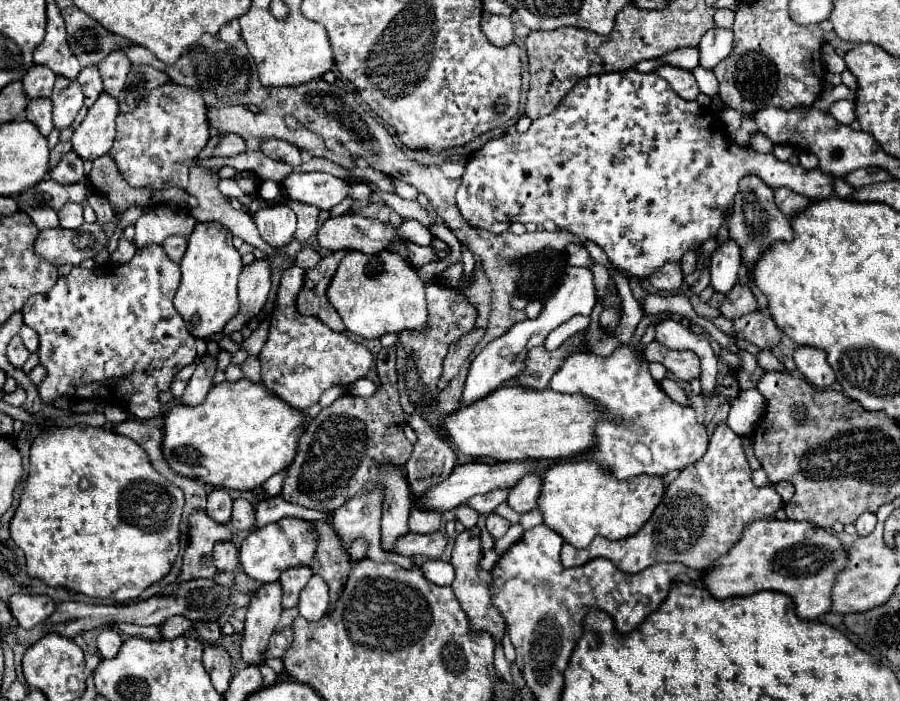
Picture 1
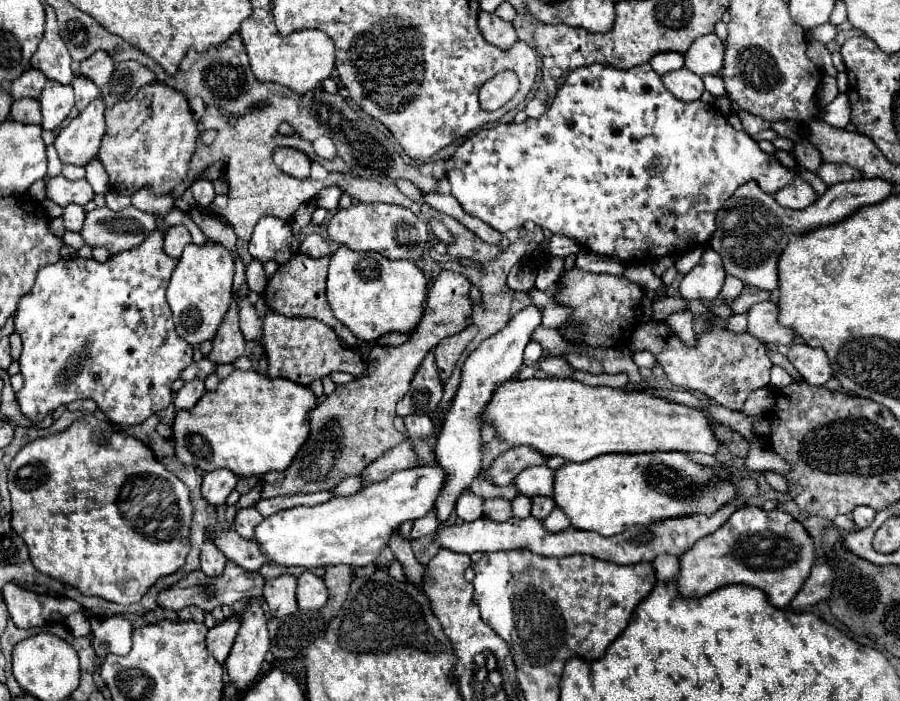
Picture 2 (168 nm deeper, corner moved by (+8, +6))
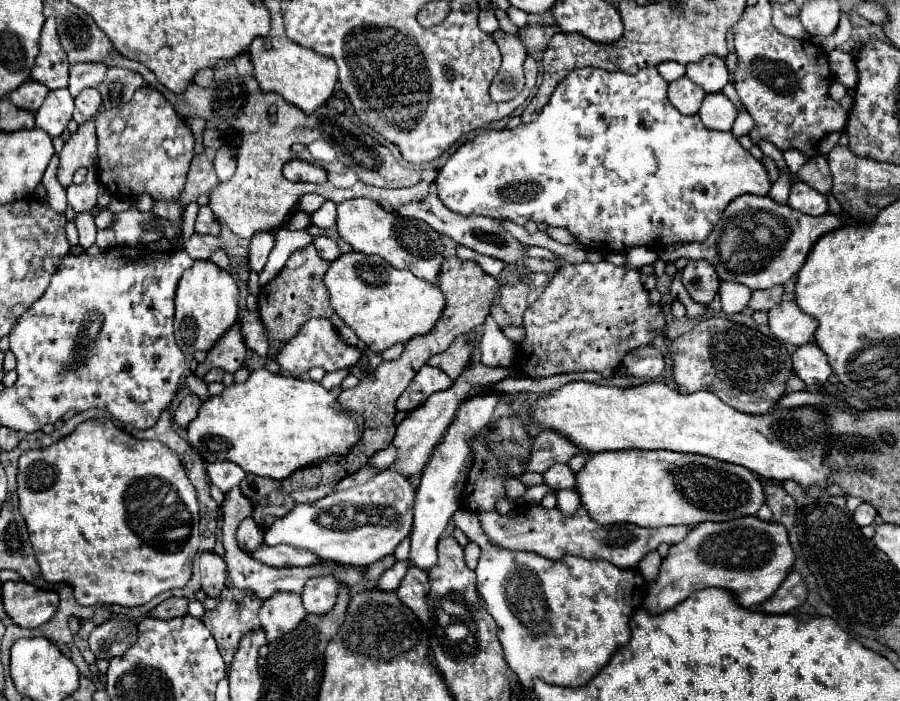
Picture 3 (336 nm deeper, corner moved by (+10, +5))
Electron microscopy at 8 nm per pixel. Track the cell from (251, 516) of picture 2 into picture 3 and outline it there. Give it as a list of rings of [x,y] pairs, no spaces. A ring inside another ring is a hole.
[[[245,518],[239,524],[237,542],[239,542],[239,548],[245,552],[251,552],[253,548],[257,548],[257,544],[263,542],[263,530],[259,528],[259,524],[253,518]]]

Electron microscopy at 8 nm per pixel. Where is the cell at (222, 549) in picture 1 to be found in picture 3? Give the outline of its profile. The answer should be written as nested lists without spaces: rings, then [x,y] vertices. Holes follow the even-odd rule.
[[[201,552],[199,564],[201,564],[203,590],[207,592],[207,596],[217,598],[221,594],[221,590],[225,588],[225,578],[227,578],[223,558],[215,552]]]

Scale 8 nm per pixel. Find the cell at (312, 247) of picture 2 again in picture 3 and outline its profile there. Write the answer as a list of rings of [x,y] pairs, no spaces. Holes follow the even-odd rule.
[[[323,234],[313,238],[313,246],[317,248],[319,256],[321,256],[323,260],[327,260],[327,262],[333,262],[333,260],[341,254],[339,248],[337,248],[337,244],[335,244],[335,240],[329,238],[329,236],[323,236]]]

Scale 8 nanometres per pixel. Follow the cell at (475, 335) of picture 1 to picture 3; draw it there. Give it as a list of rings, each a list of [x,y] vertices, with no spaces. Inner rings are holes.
[[[475,332],[461,334],[461,336],[457,336],[453,340],[453,344],[445,352],[435,354],[429,360],[429,364],[441,368],[451,380],[457,380],[461,376],[461,372],[465,370],[465,366],[469,364],[469,358],[471,358],[471,352],[473,352],[473,344],[475,344]]]

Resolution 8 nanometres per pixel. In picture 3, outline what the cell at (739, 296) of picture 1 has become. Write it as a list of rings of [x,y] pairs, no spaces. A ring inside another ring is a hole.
[[[783,286],[769,288],[769,290],[755,290],[755,292],[751,294],[749,308],[751,308],[751,310],[763,310],[763,312],[767,312],[769,308],[773,308],[773,306],[779,304],[781,294],[783,294]]]

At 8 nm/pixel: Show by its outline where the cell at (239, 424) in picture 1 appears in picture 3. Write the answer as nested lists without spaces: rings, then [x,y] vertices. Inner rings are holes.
[[[261,368],[251,372],[245,382],[241,384],[233,382],[219,396],[207,398],[201,404],[197,418],[187,426],[187,438],[189,438],[187,442],[207,464],[229,460],[241,466],[247,474],[283,480],[299,468],[305,468],[309,464],[319,464],[329,456],[349,452],[349,448],[361,438],[361,432],[363,432],[361,418],[353,412],[343,410],[337,404],[335,396],[329,390],[325,390],[319,382],[273,374]]]

